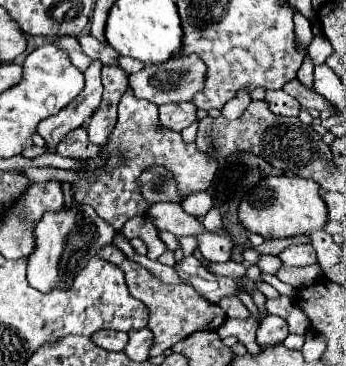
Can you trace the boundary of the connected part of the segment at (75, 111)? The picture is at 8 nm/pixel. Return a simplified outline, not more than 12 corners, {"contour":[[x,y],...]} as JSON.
{"contour":[[92,60],[86,86],[56,116],[38,124],[46,150],[94,114],[102,98],[102,62]]}

